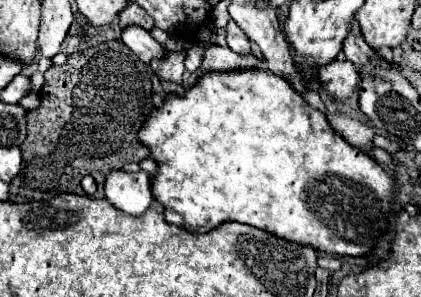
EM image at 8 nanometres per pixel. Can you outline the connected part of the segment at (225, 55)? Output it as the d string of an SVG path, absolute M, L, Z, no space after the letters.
M212 44L204 52L204 60L202 60L200 68L188 76L186 86L188 88L194 86L208 72L232 72L232 70L244 70L244 68L256 68L256 66L258 66L258 60L252 54L240 56L240 54L232 52L230 48Z

